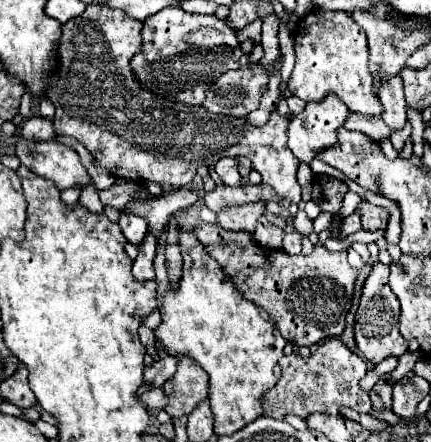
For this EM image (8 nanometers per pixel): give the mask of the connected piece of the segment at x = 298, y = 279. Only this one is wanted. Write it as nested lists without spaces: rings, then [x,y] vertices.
[[[198,222],[194,234],[204,244],[206,252],[220,264],[224,274],[230,276],[238,292],[276,320],[278,330],[288,342],[312,346],[344,332],[358,278],[358,272],[348,264],[344,250],[330,252],[324,246],[316,246],[310,256],[290,256],[280,250],[256,246],[246,232],[228,232],[206,222]]]

